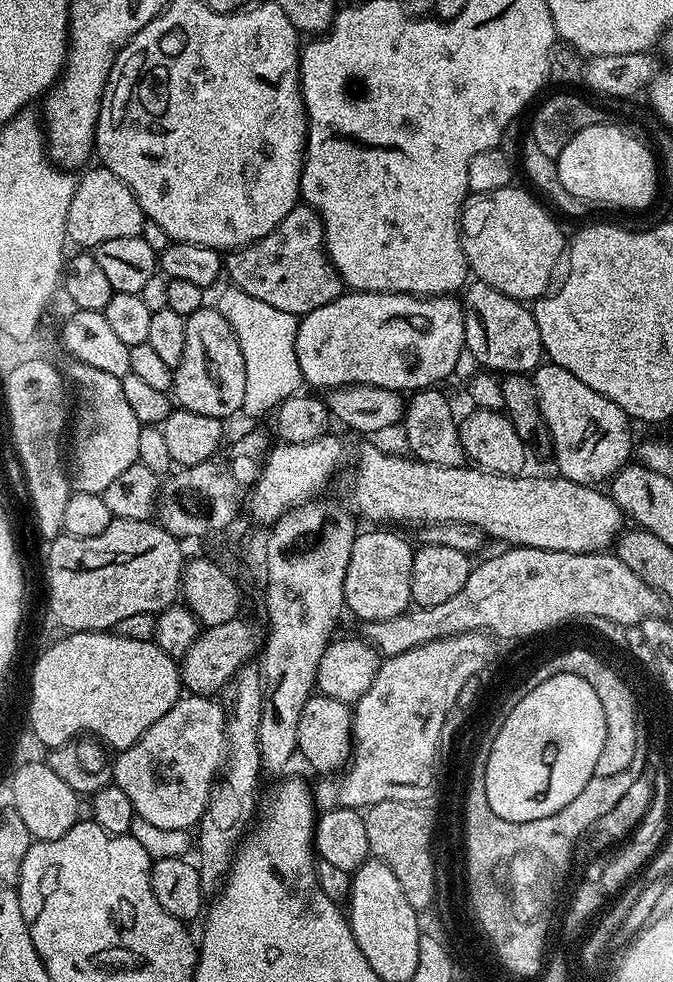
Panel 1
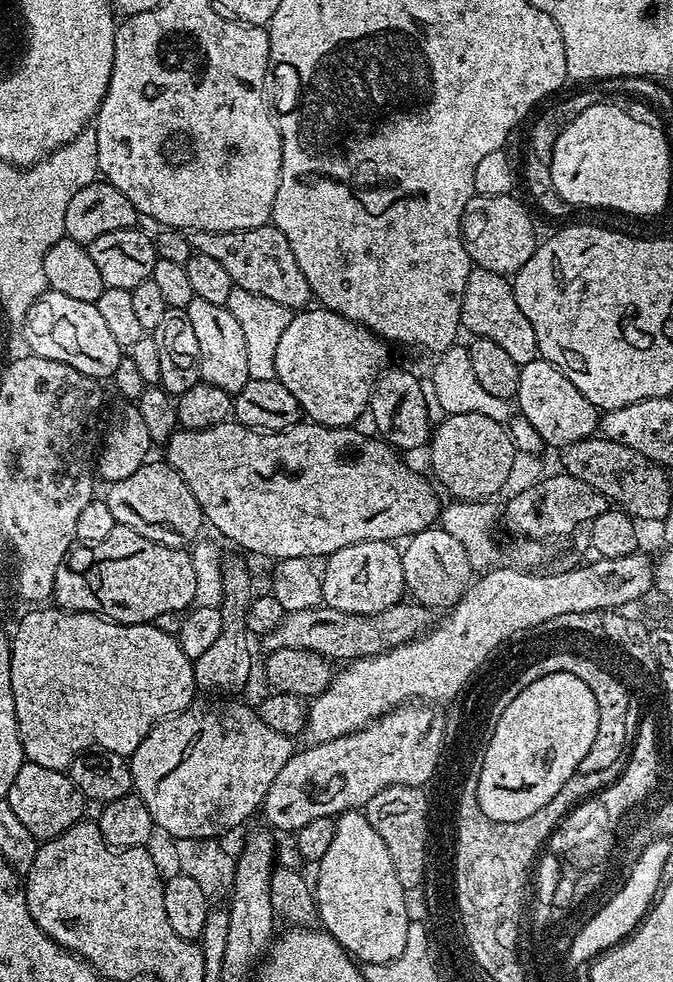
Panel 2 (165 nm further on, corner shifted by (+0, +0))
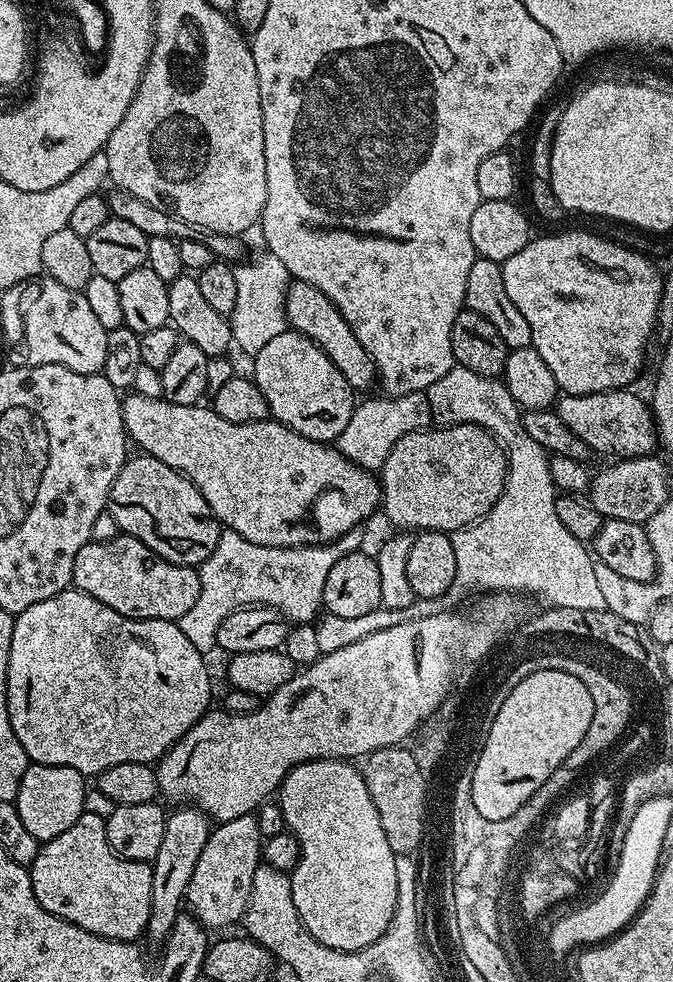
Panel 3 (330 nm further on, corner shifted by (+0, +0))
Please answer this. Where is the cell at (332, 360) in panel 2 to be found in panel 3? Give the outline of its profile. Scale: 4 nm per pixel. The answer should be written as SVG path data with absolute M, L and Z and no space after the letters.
M286 330L278 338L266 342L254 354L251 379L256 381L262 398L266 398L271 419L287 424L311 440L335 442L346 430L354 407L354 389L342 378L342 370L326 358L326 354L301 332Z

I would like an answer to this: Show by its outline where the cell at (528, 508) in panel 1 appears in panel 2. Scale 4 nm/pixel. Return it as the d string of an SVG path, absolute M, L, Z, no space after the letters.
M225 422L206 430L180 428L168 439L166 463L174 470L178 470L178 474L182 474L182 478L186 482L186 486L190 486L194 498L198 498L198 506L203 510L205 521L209 525L213 524L226 539L233 540L238 547L245 548L246 551L253 552L256 556L269 556L272 560L304 560L307 556L327 558L333 556L338 550L342 550L342 546L350 546L354 542L366 542L367 540L396 542L399 541L399 536L407 538L416 532L433 527L439 521L442 511L441 493L438 491L437 485L427 475L424 477L422 473L415 472L410 465L403 464L400 461L401 453L391 444L375 435L372 435L373 437L367 436L364 432L355 432L356 430L352 426L327 428L311 422L301 422L295 424L293 428L284 428L280 432L265 432L247 428L245 424L235 422Z

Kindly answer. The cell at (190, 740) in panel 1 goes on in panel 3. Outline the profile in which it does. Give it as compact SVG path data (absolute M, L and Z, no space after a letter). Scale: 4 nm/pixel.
M503 590L485 596L488 597L480 601L472 613L449 610L434 617L402 622L333 653L323 654L312 664L301 667L252 712L205 712L204 717L190 726L184 737L155 765L159 795L173 800L176 806L193 804L213 821L233 820L255 813L255 808L279 789L284 775L308 760L366 758L379 748L403 745L407 741L404 739L444 704L444 695L448 696L453 687L456 655L468 643L480 648L490 647L492 639L515 618L520 608L516 601L519 599Z

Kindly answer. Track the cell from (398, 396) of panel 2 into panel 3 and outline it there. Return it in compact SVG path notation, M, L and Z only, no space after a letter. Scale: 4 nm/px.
M292 280L286 290L284 309L288 328L293 332L301 332L306 338L313 340L324 351L326 358L330 358L330 362L334 362L334 366L342 370L342 378L346 378L351 388L360 390L377 383L378 373L370 354L366 354L362 342L354 338L354 330L350 330L338 306L334 306L334 302L330 302L330 298L326 298L326 294L318 290L318 286L310 286L310 282Z

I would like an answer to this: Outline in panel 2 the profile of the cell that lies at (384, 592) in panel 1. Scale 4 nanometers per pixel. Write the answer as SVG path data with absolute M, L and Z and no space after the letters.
M367 540L342 546L342 550L327 557L323 561L324 574L319 577L324 595L323 603L346 614L363 616L390 610L390 606L401 603L405 599L406 589L402 574L401 549L396 547L390 540Z

